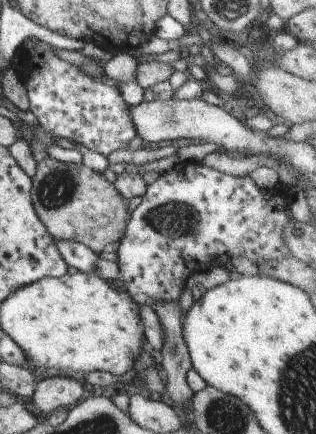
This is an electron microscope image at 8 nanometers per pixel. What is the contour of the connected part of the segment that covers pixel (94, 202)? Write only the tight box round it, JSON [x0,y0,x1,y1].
[32,156,127,254]

